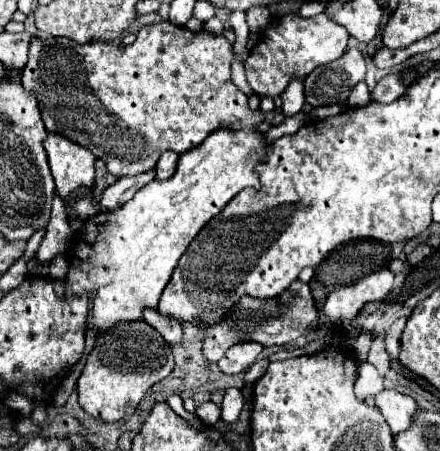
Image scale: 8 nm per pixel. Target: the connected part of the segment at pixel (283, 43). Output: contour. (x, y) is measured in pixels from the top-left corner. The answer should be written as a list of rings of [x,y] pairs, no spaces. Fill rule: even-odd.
[[[286,14],[282,18],[276,18],[266,30],[260,32],[260,40],[254,52],[250,52],[250,56],[244,62],[248,84],[258,96],[276,98],[284,92],[284,88],[292,78],[304,78],[316,66],[340,58],[346,52],[348,38],[350,38],[348,30],[332,22],[326,14],[318,14],[312,18]]]

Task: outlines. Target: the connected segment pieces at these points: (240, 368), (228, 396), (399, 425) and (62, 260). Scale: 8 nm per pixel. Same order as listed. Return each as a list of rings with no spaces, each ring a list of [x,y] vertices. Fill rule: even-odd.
[[[258,342],[236,344],[230,350],[226,350],[226,354],[218,360],[218,366],[226,374],[246,372],[256,362],[256,358],[262,354],[262,350],[264,350],[264,346]]]
[[[228,388],[226,394],[224,394],[224,402],[222,402],[222,420],[214,424],[214,428],[222,430],[224,424],[228,422],[236,422],[240,412],[242,412],[242,406],[244,406],[244,396],[238,388]]]
[[[382,390],[380,394],[376,394],[374,400],[376,400],[376,408],[386,418],[392,434],[398,434],[398,432],[410,428],[412,416],[418,410],[412,396],[406,396],[398,390]]]
[[[56,256],[54,260],[50,260],[50,264],[48,264],[48,268],[50,268],[50,276],[52,278],[56,278],[56,280],[64,280],[66,278],[66,274],[68,274],[68,268],[70,268],[70,262],[68,262],[68,258],[66,256]]]

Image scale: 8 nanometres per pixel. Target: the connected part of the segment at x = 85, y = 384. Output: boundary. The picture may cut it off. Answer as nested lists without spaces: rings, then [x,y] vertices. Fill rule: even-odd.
[[[144,320],[118,322],[96,336],[96,346],[88,354],[82,376],[78,378],[80,406],[104,422],[118,422],[132,416],[144,394],[174,368],[170,344]]]

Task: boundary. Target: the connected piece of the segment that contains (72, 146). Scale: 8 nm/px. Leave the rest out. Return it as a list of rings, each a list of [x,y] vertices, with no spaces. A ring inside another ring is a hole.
[[[50,132],[44,140],[44,150],[48,154],[50,170],[56,182],[56,192],[66,202],[70,202],[70,196],[76,188],[94,184],[96,156],[88,148],[56,132]]]

